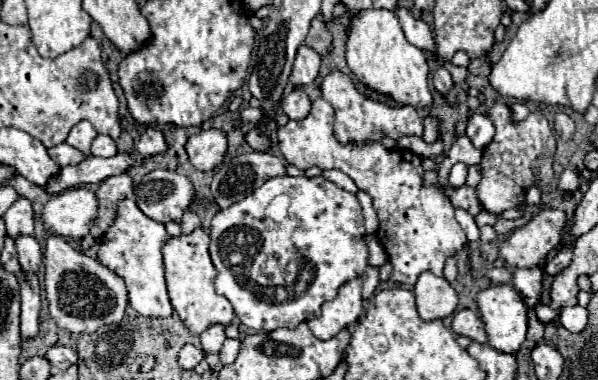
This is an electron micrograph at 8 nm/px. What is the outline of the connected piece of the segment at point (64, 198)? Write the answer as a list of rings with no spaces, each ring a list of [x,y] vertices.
[[[74,188],[52,196],[44,204],[40,218],[50,234],[80,240],[88,234],[96,214],[98,214],[96,196],[86,188]]]

